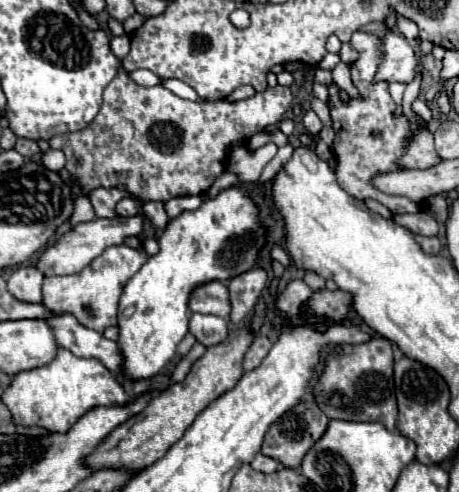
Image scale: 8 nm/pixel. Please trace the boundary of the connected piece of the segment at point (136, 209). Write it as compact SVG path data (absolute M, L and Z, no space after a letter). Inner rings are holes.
M124 197L118 203L116 211L118 211L120 217L132 217L132 215L138 215L140 213L140 203L136 199L132 199L132 197Z

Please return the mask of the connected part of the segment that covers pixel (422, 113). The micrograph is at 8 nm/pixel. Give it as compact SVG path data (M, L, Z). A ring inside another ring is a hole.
M416 99L412 104L412 110L426 123L432 119L432 112L423 99Z

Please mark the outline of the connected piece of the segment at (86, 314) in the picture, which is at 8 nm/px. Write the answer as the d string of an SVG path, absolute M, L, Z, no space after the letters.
M126 245L106 247L100 257L96 257L88 267L76 275L64 277L44 277L44 301L42 305L52 313L70 313L84 327L104 333L106 327L116 325L118 299L126 281L146 263L148 255L144 251L130 249Z

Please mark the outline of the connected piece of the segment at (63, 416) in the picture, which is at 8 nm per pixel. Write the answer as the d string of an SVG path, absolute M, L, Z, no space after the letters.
M58 349L52 363L22 371L6 389L2 401L12 411L18 425L40 425L54 433L66 433L84 413L94 407L120 407L130 401L122 383L98 361L72 355L68 349Z

